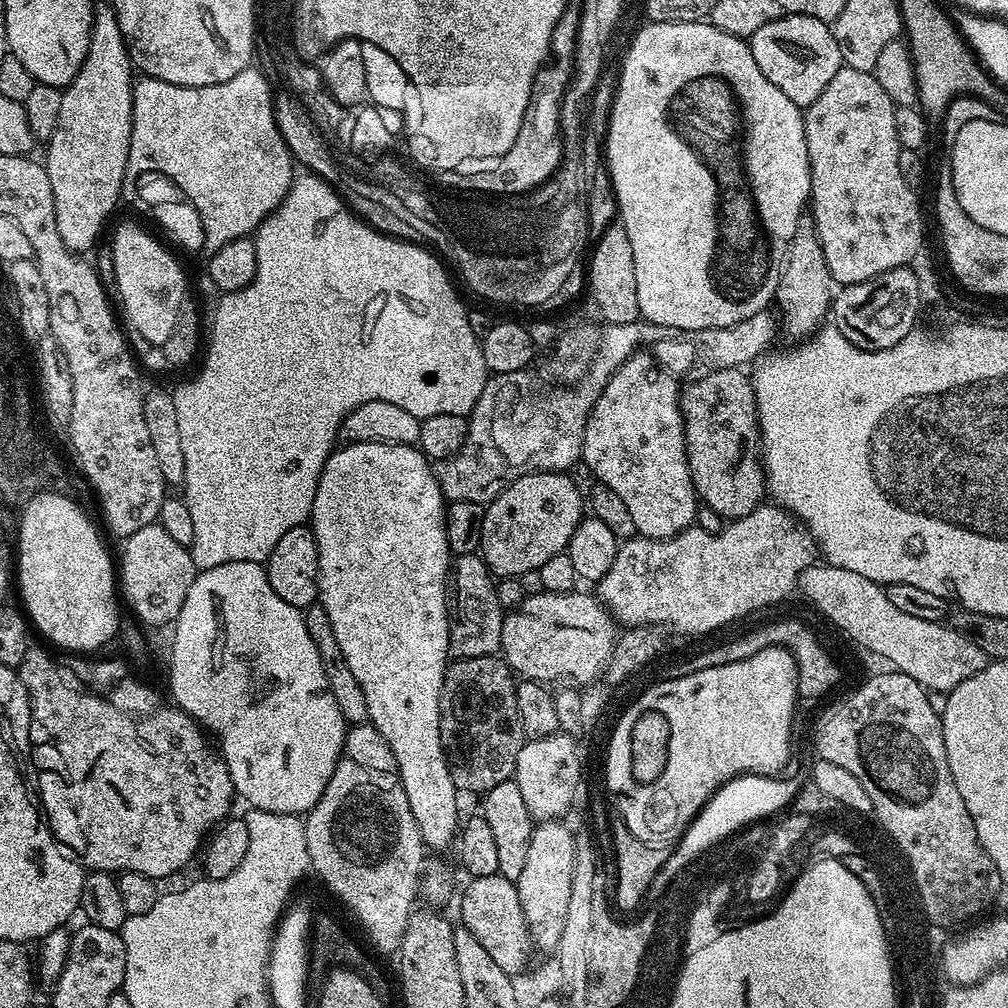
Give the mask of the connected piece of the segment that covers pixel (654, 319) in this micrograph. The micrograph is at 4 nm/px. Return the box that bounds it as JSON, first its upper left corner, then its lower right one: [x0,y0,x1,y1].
[606,22,812,332]

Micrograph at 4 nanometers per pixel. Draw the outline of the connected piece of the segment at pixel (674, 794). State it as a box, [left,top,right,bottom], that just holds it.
[614,648,796,845]

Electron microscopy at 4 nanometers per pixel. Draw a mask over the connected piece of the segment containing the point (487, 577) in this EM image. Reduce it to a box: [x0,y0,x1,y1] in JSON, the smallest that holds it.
[448,556,506,658]

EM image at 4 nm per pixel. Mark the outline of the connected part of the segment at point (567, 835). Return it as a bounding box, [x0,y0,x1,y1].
[515,820,576,949]

